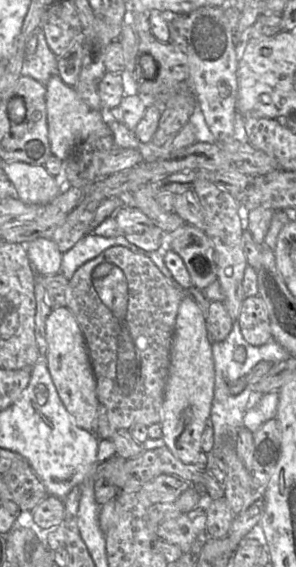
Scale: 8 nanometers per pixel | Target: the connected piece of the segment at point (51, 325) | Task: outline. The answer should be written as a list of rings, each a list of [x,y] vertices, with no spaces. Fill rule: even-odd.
[[[66,307],[52,309],[45,324],[47,367],[57,393],[76,425],[95,433],[98,402],[96,381],[79,325]]]

